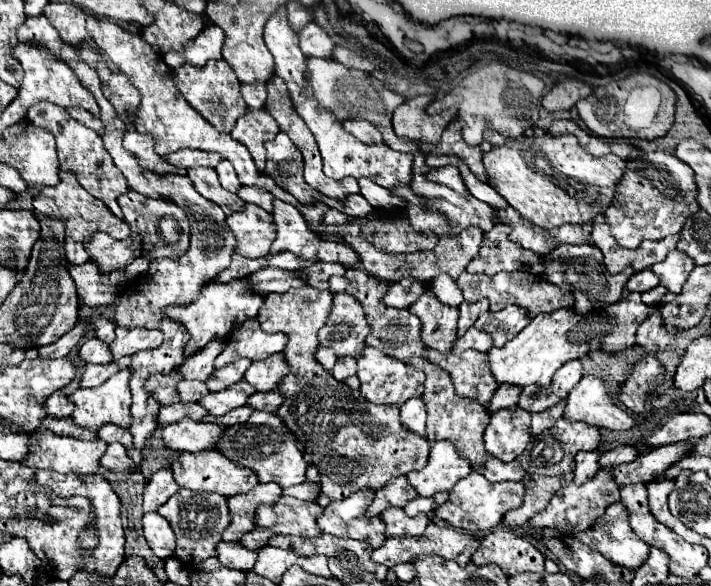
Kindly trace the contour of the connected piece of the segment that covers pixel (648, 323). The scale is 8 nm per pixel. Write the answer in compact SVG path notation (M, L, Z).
M650 307L652 309L652 315L638 327L638 333L636 333L636 341L638 345L642 345L644 349L648 349L650 353L656 353L656 351L662 351L666 349L672 339L676 337L676 331L664 331L664 325L662 325L662 317L660 317L660 307Z

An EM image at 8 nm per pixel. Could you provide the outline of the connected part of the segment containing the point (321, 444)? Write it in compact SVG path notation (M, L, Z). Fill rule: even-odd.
M310 285L290 289L284 295L266 295L264 305L258 311L262 329L266 333L286 333L290 341L284 355L276 353L268 359L254 361L244 379L258 392L270 391L282 381L278 387L284 393L284 403L280 405L278 415L296 435L306 459L320 471L322 493L330 499L344 499L362 487L376 491L394 477L422 469L428 461L430 445L424 437L404 431L400 423L400 407L368 403L360 391L336 381L332 373L324 371L314 359L318 349L316 333L322 327L322 317L328 317L330 309L332 293L318 291Z

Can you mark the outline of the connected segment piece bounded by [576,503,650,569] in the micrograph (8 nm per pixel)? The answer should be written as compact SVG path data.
M614 503L596 523L576 535L578 541L600 551L616 565L636 569L648 557L650 545L640 541L628 523L628 509L622 503Z

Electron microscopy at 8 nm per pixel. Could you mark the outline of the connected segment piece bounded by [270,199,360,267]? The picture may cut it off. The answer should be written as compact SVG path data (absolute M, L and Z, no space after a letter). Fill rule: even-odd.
M274 199L274 211L272 211L272 215L274 215L274 221L276 221L276 227L278 227L276 239L274 239L272 249L270 249L272 255L282 253L282 251L292 251L292 253L296 253L302 259L320 259L320 261L328 261L328 263L342 263L344 267L354 267L356 263L360 263L360 255L352 247L348 247L344 243L338 243L338 241L324 239L318 233L312 233L306 227L306 221L302 219L300 211L294 205L288 205L284 201Z

